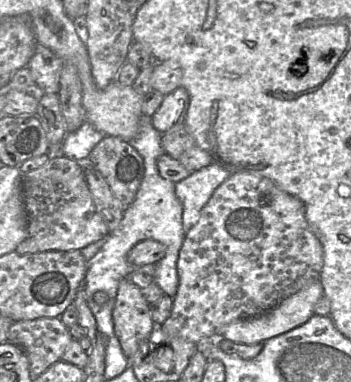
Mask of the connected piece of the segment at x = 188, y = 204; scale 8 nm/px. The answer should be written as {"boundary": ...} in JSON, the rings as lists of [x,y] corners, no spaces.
{"boundary":[[[210,164],[174,184],[175,195],[182,205],[182,226],[187,233],[199,220],[200,212],[214,190],[232,172],[219,164]]]}

